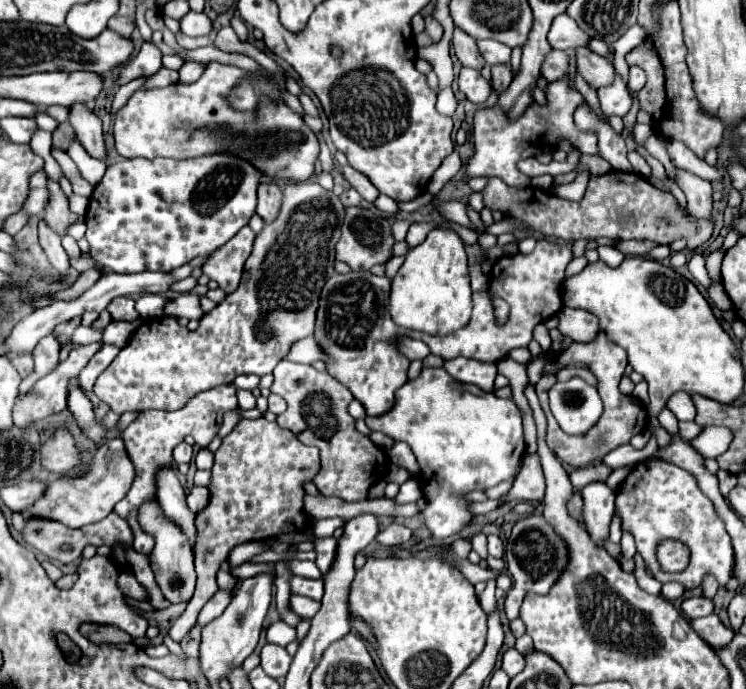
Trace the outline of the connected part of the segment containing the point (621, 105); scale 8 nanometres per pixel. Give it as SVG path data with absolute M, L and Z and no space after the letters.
M620 74L614 76L612 84L597 90L597 94L601 110L606 116L610 116L610 114L624 116L632 106L632 96Z

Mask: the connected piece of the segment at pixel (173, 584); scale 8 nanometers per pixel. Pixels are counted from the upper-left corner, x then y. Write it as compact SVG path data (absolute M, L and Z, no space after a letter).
M156 502L142 504L138 520L140 520L140 526L144 528L144 532L152 534L154 540L156 540L156 546L154 546L154 550L152 550L152 554L150 554L150 566L152 566L152 570L154 570L156 582L158 582L158 586L162 588L166 600L172 602L172 604L184 604L184 602L188 602L190 596L194 594L196 570L194 570L193 550L190 548L186 536L182 534L182 530L180 530L176 524L172 524L172 522L164 516L160 504L156 504Z

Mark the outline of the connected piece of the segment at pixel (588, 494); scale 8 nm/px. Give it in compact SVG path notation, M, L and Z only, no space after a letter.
M594 482L594 484L586 484L586 488L582 488L582 498L584 498L582 514L584 514L586 528L592 536L592 540L602 546L602 542L608 538L610 520L614 514L616 492L612 488L608 488L606 482Z

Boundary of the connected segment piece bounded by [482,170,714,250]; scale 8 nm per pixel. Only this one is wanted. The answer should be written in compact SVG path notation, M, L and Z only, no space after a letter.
M612 170L600 176L590 176L586 194L580 202L570 202L556 198L540 188L510 188L498 178L488 178L486 188L482 190L484 204L490 210L500 210L506 216L524 220L530 228L562 236L568 240L580 238L610 238L610 240L652 240L662 246L672 244L674 240L686 238L686 248L696 250L702 246L714 230L714 220L694 220L686 208L682 208L670 192L658 190L646 178L634 172Z

